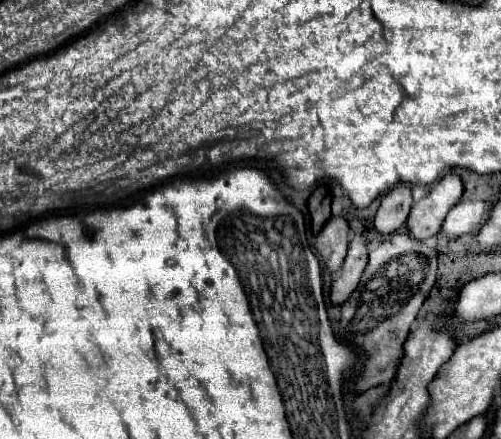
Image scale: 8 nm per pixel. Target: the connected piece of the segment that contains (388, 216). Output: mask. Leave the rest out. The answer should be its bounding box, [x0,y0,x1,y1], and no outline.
[374,184,412,234]

